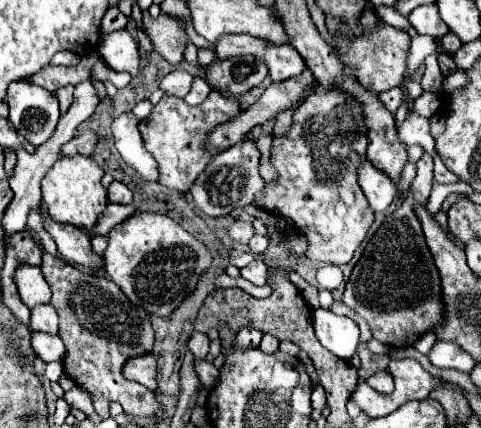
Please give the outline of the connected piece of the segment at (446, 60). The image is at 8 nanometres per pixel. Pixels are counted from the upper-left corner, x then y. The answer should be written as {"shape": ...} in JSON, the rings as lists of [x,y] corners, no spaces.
{"shape":[[[449,53],[439,55],[439,67],[441,67],[443,75],[451,75],[451,73],[457,71],[457,65],[455,65],[455,61],[453,61],[453,57]]]}

